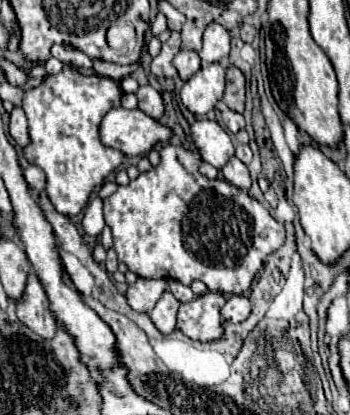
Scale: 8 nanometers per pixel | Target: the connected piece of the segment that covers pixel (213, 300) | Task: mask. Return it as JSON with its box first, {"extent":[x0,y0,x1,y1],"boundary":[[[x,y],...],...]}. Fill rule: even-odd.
{"extent":[178,292,226,342],"boundary":[[[204,292],[192,302],[180,304],[178,328],[192,340],[210,342],[222,336],[220,308],[226,298],[220,292]]]}

